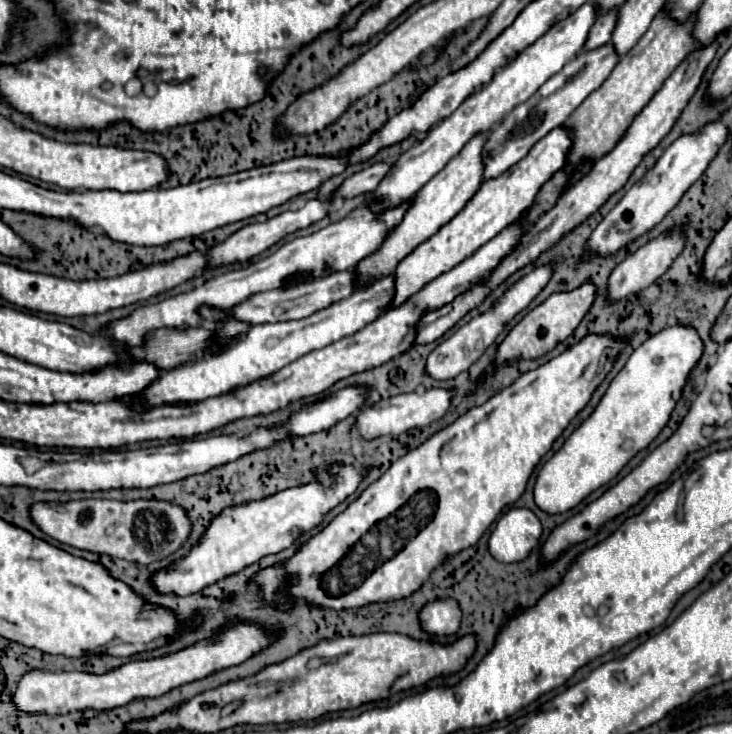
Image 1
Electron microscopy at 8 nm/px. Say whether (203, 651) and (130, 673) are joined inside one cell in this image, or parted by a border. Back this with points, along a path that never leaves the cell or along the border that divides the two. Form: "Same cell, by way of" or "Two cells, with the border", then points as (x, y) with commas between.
Same cell, by way of (159, 666)

